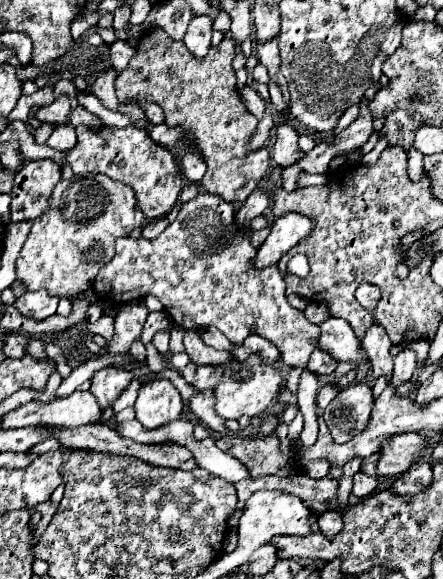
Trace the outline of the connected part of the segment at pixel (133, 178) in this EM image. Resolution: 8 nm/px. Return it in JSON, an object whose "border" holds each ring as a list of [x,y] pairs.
{"border":[[[76,126],[78,144],[70,152],[66,152],[64,160],[72,166],[76,174],[106,174],[112,180],[120,180],[134,188],[136,198],[144,214],[152,218],[160,218],[170,212],[174,206],[180,190],[182,190],[182,174],[178,162],[174,160],[172,152],[166,146],[156,144],[144,130],[136,126],[126,128],[110,128],[102,126],[100,132],[88,126]]]}

